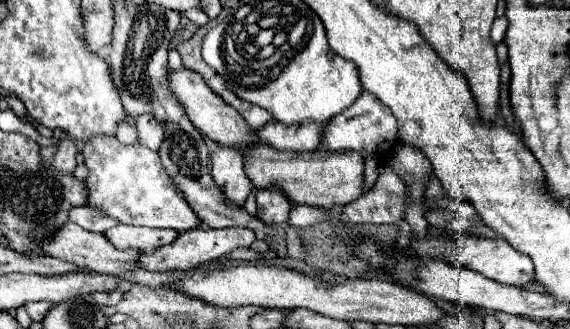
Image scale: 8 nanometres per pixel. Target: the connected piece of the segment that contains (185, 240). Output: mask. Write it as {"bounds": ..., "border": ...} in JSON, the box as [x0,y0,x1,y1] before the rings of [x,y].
{"bounds":[140,226,256,272],"border":[[[200,226],[196,230],[180,232],[174,242],[166,244],[162,248],[156,248],[150,254],[142,254],[140,264],[146,270],[156,270],[156,272],[162,272],[162,270],[190,270],[190,268],[196,268],[204,262],[226,256],[236,248],[248,248],[254,240],[256,240],[256,234],[250,228],[206,228],[206,226],[202,228]]]}

